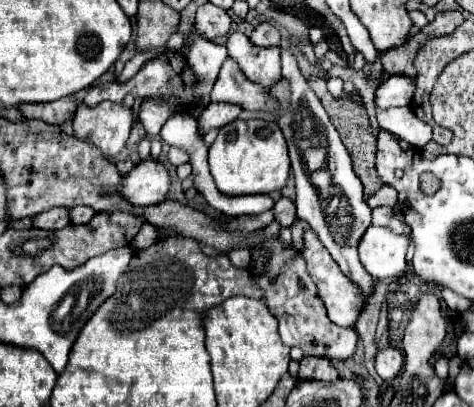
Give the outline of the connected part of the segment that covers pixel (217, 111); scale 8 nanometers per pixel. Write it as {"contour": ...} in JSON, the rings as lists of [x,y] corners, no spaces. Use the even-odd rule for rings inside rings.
{"contour":[[[212,102],[202,112],[202,116],[198,118],[198,124],[200,124],[202,132],[208,134],[214,128],[222,128],[228,122],[234,122],[240,116],[240,112],[242,112],[242,108],[240,106],[234,106],[230,102]]]}

